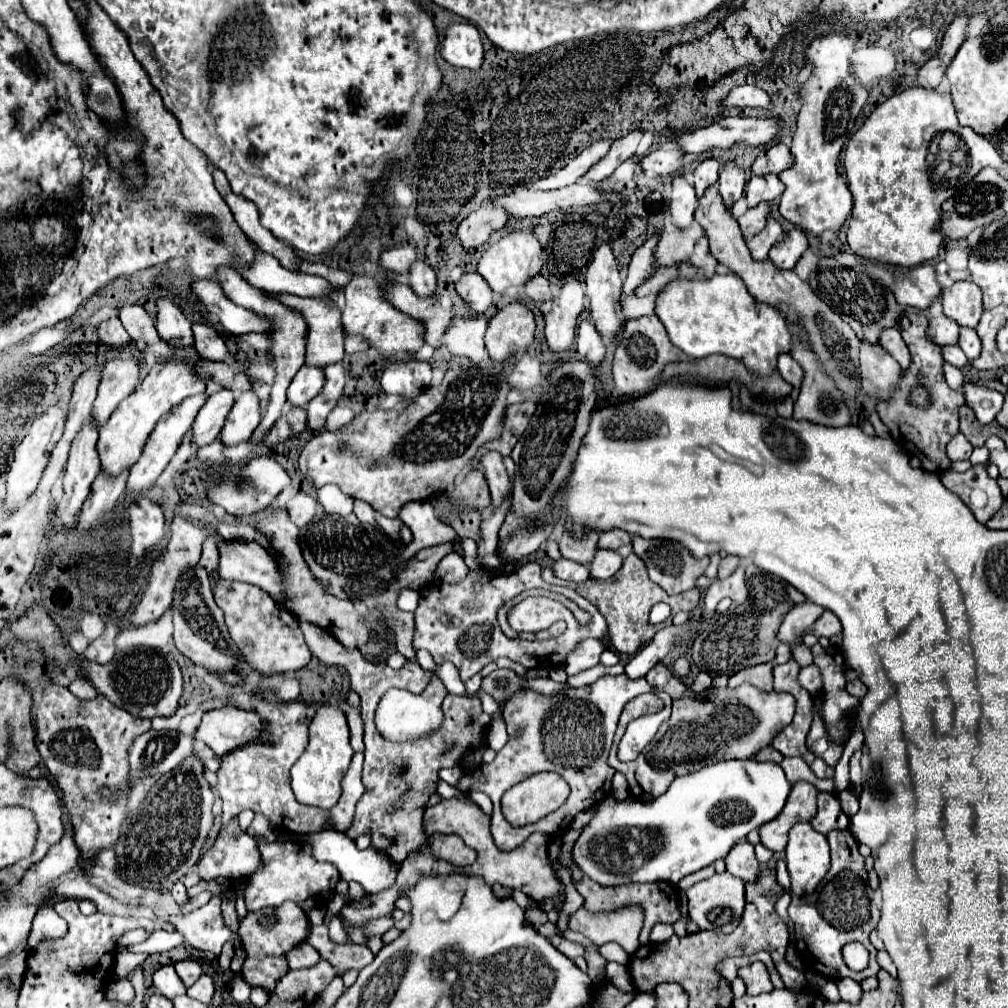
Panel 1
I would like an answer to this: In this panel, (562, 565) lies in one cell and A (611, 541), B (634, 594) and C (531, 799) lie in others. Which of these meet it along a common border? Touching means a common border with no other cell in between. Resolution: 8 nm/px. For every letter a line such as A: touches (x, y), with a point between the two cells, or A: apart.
A: apart
B: touches (576, 582)
C: apart

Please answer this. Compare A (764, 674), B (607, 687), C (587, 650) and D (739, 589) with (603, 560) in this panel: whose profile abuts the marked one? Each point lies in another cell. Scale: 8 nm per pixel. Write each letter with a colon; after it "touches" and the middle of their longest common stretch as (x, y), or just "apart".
A: apart
B: apart
C: apart
D: apart

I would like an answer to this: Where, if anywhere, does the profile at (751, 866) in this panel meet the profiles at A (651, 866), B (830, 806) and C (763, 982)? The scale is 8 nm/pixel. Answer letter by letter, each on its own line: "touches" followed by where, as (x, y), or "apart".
A: touches (733, 846)
B: apart
C: apart

